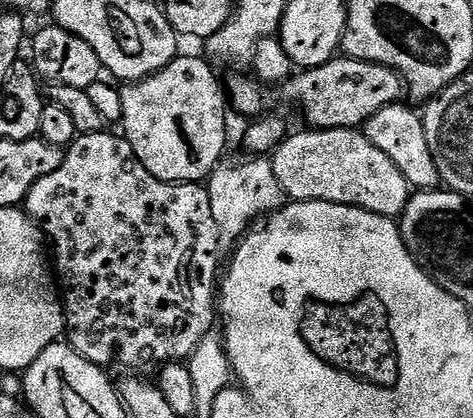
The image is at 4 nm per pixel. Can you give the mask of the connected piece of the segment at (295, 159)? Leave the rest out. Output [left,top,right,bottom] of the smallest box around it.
[272,128,412,217]

